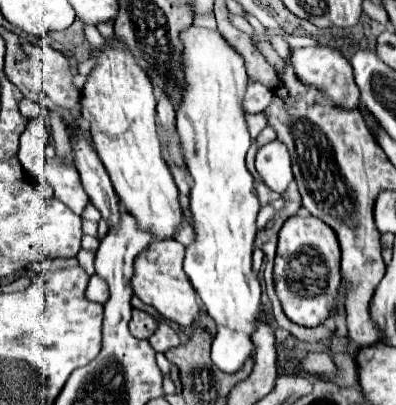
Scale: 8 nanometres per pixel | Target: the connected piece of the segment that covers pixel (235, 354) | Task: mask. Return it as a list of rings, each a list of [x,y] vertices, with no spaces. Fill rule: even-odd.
[[[191,25],[181,31],[183,43],[183,91],[181,103],[175,115],[175,127],[179,135],[179,143],[183,149],[187,171],[193,179],[191,193],[189,193],[189,211],[193,219],[195,239],[185,249],[183,269],[197,291],[199,299],[203,301],[205,311],[217,323],[217,335],[211,345],[211,361],[225,373],[235,373],[243,367],[243,363],[255,355],[255,345],[251,341],[251,333],[255,331],[255,321],[261,313],[261,285],[251,271],[251,253],[255,241],[255,219],[261,209],[255,187],[253,175],[245,167],[245,155],[251,145],[249,131],[245,123],[243,111],[243,95],[247,89],[247,73],[243,57],[225,41],[225,37],[217,29],[197,27]]]

